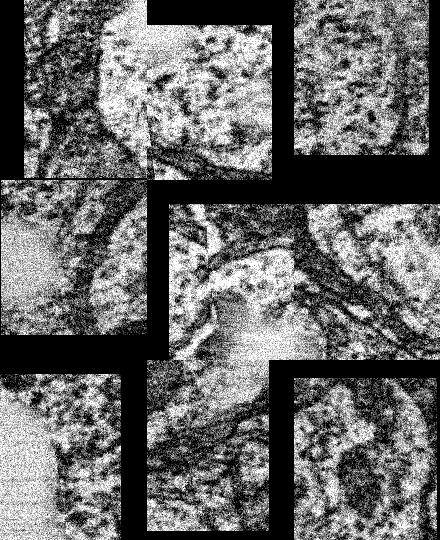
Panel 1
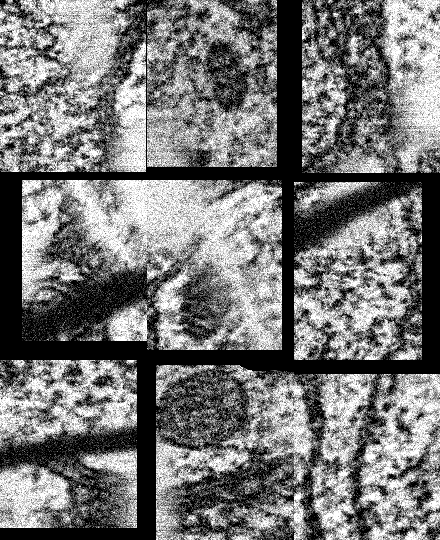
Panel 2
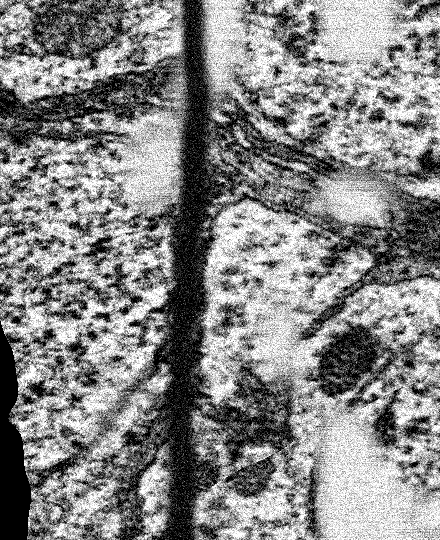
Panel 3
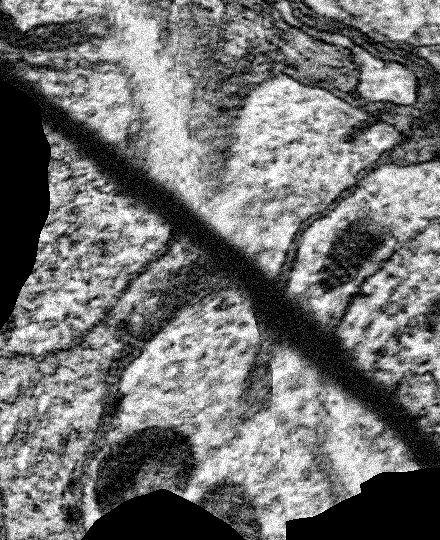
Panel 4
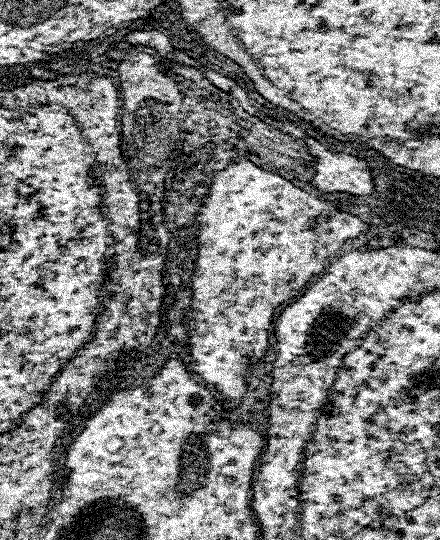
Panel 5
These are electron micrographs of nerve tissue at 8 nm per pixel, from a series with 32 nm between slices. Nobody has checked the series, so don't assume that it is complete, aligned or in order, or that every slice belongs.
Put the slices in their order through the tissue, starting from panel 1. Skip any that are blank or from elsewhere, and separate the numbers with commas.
1, 2, 3, 4, 5

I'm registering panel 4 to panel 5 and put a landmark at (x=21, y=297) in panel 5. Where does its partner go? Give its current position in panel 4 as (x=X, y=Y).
(x=98, y=206)

